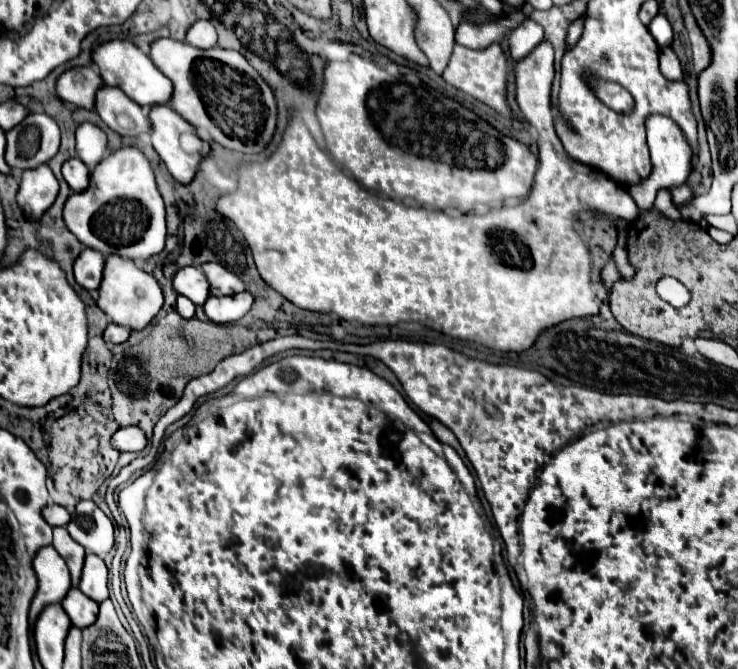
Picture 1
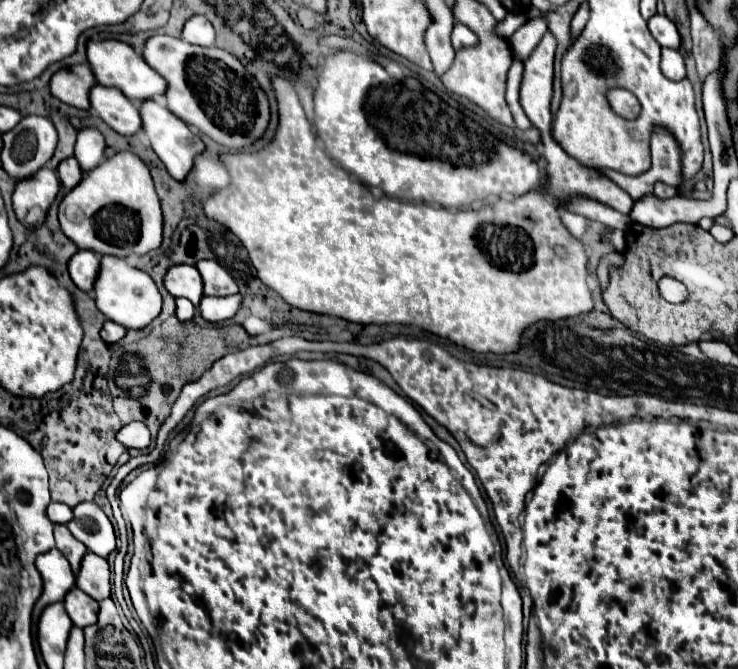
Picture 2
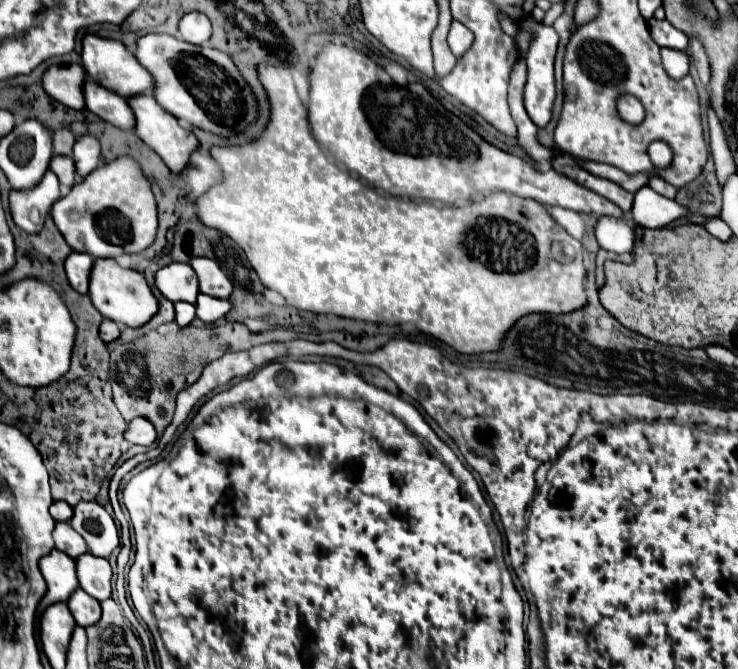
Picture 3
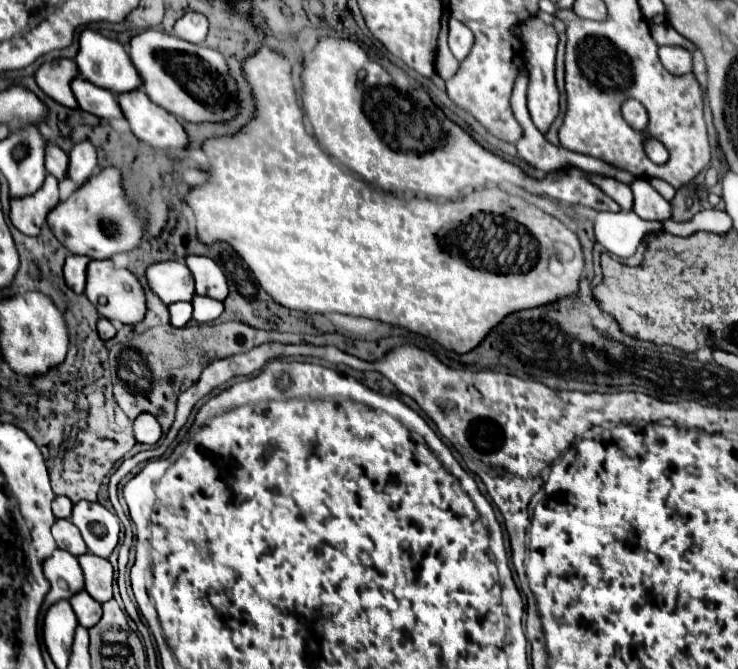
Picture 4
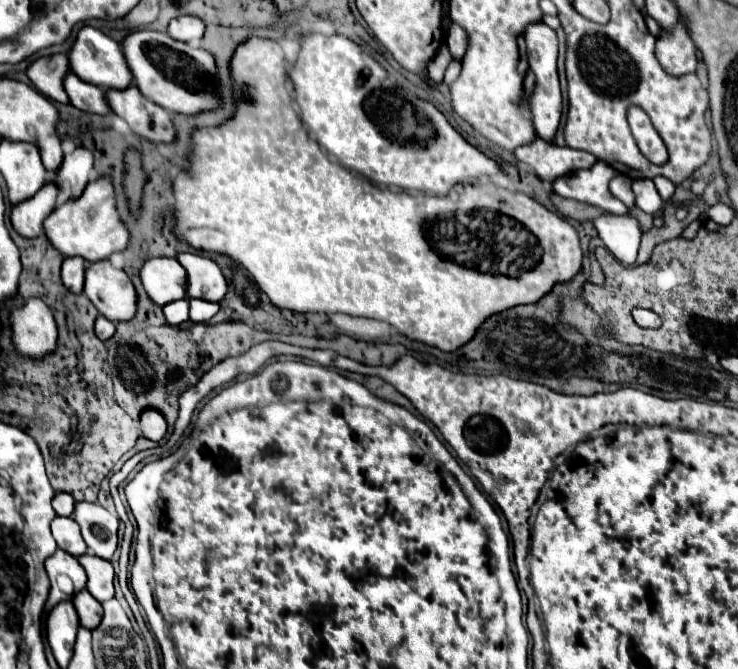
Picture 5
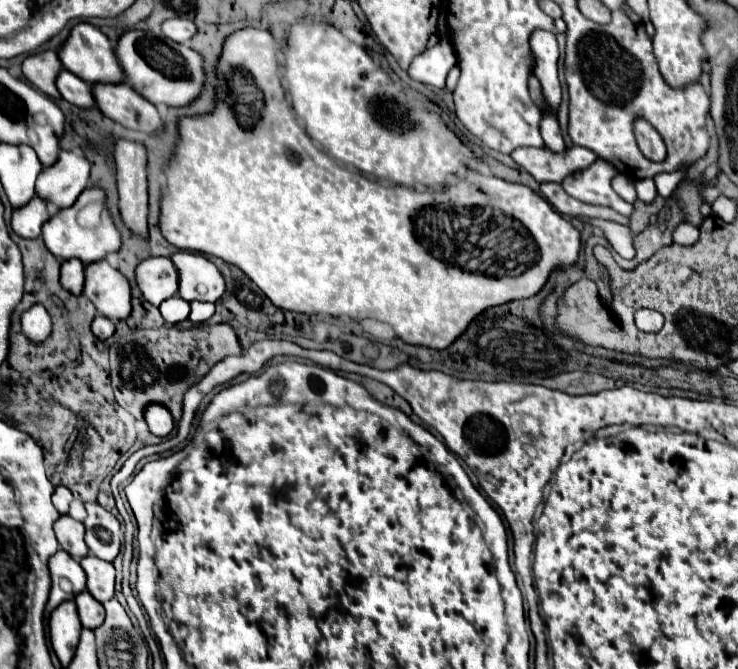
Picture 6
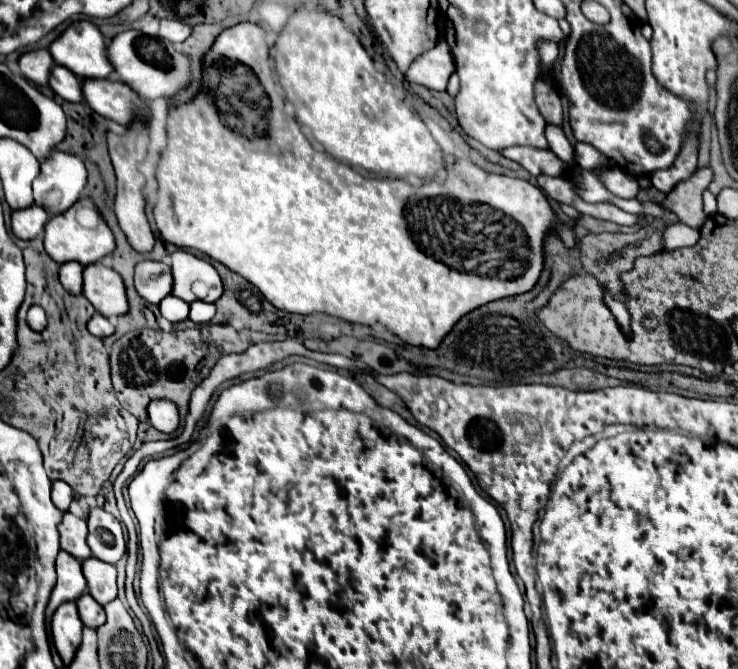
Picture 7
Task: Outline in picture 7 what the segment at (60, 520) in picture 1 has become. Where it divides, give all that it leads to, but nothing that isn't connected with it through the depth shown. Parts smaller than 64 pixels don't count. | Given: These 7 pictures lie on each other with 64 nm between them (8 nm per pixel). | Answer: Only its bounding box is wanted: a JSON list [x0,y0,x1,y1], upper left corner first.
[52,480,74,512]

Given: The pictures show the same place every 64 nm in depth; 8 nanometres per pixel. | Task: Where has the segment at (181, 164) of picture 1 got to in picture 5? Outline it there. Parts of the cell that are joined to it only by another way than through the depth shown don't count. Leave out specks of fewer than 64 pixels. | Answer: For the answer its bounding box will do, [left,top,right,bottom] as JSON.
[106,86,174,142]

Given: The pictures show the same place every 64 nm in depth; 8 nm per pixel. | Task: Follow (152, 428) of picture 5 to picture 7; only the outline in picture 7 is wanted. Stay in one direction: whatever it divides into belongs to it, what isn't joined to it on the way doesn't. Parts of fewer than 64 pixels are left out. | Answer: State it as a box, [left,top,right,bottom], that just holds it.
[148,400,180,434]

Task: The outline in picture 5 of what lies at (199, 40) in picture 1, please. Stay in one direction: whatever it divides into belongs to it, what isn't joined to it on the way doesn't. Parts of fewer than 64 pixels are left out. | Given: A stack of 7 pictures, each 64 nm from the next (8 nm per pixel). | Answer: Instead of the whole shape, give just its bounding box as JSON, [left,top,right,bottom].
[168,16,204,42]

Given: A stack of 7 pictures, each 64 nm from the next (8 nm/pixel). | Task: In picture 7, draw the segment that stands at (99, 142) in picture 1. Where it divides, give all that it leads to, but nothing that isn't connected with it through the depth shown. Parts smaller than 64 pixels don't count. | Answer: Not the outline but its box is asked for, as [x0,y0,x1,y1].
[34,150,86,214]

